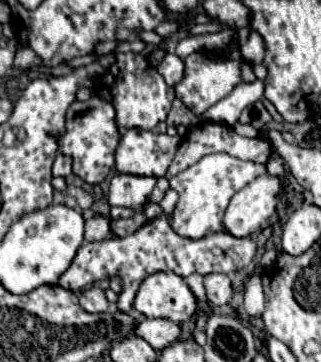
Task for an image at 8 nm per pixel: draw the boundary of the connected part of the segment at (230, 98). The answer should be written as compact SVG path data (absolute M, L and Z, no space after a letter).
M262 80L240 82L224 100L220 100L210 110L206 110L202 114L202 118L234 126L246 106L250 106L254 102L260 102L264 98L264 89L265 85Z

